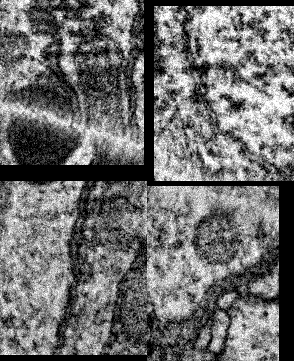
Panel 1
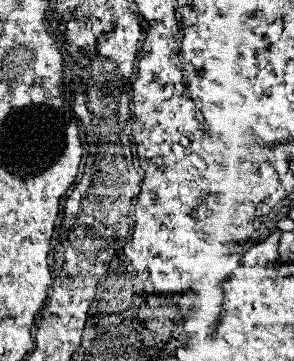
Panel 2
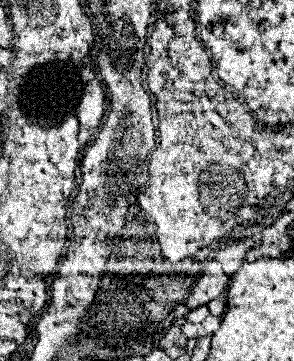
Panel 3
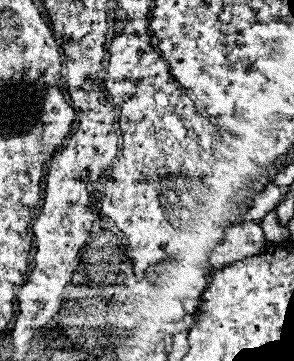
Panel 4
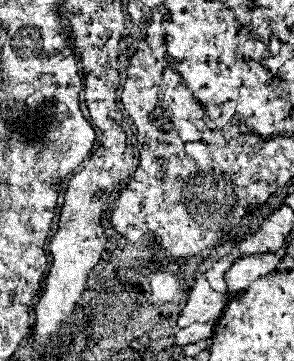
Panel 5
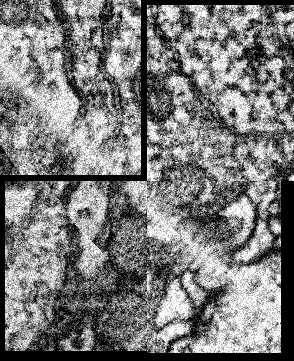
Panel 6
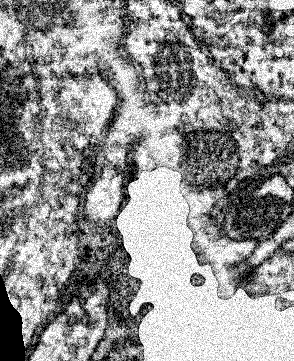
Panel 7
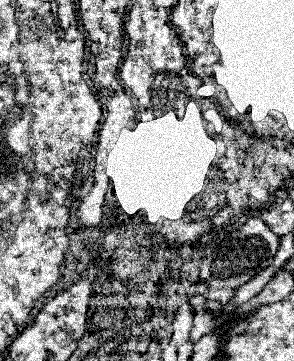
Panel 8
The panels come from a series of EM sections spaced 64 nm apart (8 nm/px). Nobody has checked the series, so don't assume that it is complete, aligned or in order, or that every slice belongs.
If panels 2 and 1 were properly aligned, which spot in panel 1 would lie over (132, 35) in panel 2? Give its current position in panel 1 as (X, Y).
(127, 13)

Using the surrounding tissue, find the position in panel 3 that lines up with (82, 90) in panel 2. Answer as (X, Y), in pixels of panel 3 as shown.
(101, 46)

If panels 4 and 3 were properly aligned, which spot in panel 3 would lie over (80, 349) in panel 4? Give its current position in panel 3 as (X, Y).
(111, 332)

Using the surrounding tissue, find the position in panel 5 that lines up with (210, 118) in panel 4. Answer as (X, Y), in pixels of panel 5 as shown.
(239, 121)

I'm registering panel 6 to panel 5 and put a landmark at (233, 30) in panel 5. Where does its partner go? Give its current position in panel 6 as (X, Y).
(225, 11)

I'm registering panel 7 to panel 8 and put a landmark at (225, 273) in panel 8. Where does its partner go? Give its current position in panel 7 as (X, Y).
(241, 234)

